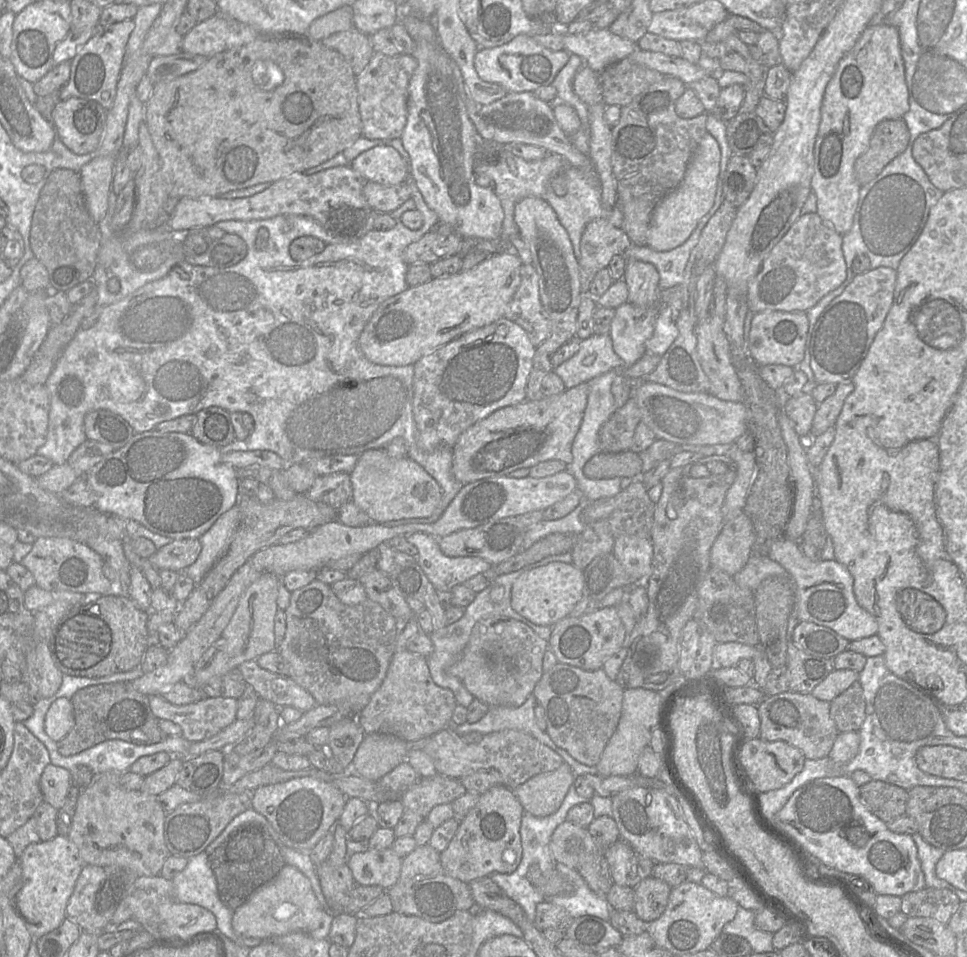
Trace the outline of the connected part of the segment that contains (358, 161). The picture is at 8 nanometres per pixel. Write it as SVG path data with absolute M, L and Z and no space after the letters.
M377 145L359 154L349 165L366 181L385 186L405 183L410 176L409 164L390 145Z

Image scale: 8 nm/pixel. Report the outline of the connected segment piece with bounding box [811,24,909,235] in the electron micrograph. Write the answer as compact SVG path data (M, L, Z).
M869 25L853 48L841 58L826 86L814 145L814 174L811 187L817 197L816 213L837 233L844 235L852 227L861 189L854 166L856 160L869 148L875 127L883 120L901 119L908 110L908 88L899 31L892 25Z

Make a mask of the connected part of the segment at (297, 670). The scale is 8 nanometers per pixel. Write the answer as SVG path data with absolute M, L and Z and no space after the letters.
M317 579L291 592L289 606L284 612L286 631L277 652L289 665L289 677L306 689L317 705L335 705L349 711L351 716L358 715L386 677L396 651L396 619L369 598L354 606L342 603L331 585Z

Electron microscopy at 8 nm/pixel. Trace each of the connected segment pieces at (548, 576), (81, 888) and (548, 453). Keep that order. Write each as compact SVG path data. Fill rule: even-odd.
M551 562L524 572L513 582L511 607L536 625L552 627L567 617L581 600L583 587L584 575L581 569L569 563Z
M85 864L76 881L66 907L66 916L83 931L103 932L111 927L111 920L120 901L127 895L138 875L131 869L119 866Z
M581 383L555 396L501 408L476 422L460 435L452 448L454 477L465 485L489 477L506 476L521 468L530 469L549 460L559 460L569 466L588 394L588 383Z

